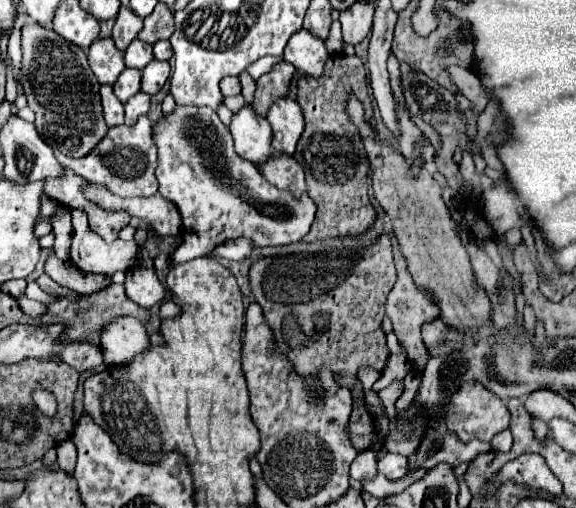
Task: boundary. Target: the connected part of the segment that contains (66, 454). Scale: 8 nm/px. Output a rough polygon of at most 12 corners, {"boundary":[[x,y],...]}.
{"boundary":[[69,438],[57,446],[57,466],[71,474],[77,458]]}

